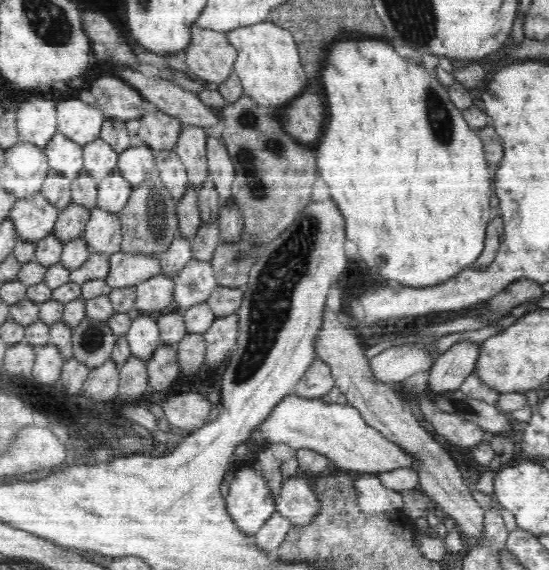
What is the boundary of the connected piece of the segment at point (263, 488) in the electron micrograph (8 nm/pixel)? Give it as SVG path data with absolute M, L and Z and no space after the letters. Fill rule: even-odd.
M243 464L233 475L226 510L234 525L245 537L254 537L257 530L276 512L267 478L250 464Z

